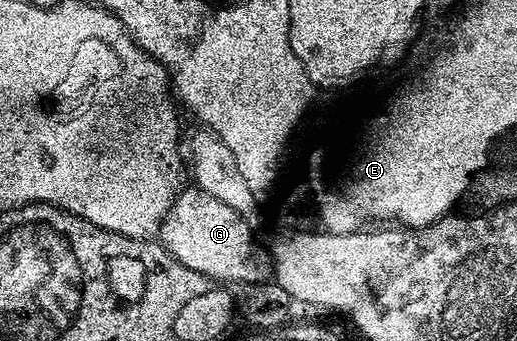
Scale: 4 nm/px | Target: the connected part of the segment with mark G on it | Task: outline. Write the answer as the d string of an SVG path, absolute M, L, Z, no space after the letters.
M185 188L169 205L167 216L161 222L159 241L170 256L179 260L179 264L183 264L191 272L207 276L214 283L241 282L237 284L252 284L266 281L271 274L270 255L266 251L264 254L257 247L253 234L254 231L241 219L239 212L234 212L232 208L227 208L227 204L215 200L215 196L207 196L207 192L196 188Z

